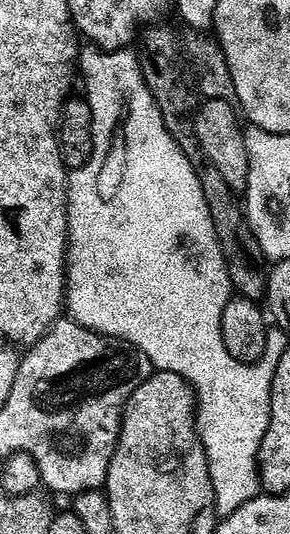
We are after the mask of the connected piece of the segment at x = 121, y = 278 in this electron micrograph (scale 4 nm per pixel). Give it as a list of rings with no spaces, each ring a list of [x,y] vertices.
[[[98,48],[80,49],[77,59],[77,70],[83,74],[83,86],[89,108],[93,112],[93,152],[85,164],[74,167],[67,175],[67,285],[65,287],[65,314],[86,330],[94,330],[97,334],[105,334],[108,338],[118,338],[120,342],[128,342],[136,346],[145,356],[149,356],[155,370],[177,372],[191,385],[195,392],[195,429],[199,432],[199,439],[209,464],[209,476],[215,493],[216,515],[232,514],[241,504],[260,493],[259,445],[267,431],[269,416],[271,415],[271,381],[273,380],[274,365],[267,360],[258,364],[238,362],[227,357],[225,344],[221,340],[221,312],[225,304],[233,296],[231,281],[227,275],[227,265],[219,247],[217,236],[213,232],[213,220],[209,216],[209,204],[205,204],[205,196],[201,196],[201,184],[197,184],[197,176],[185,160],[185,152],[181,152],[179,145],[169,136],[165,128],[165,120],[161,120],[161,112],[144,84],[139,67],[139,59],[130,49],[100,50]]]

